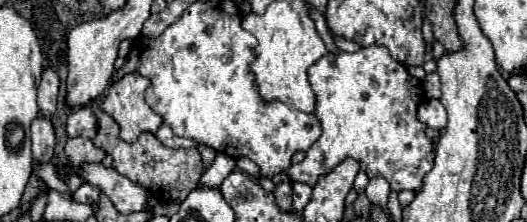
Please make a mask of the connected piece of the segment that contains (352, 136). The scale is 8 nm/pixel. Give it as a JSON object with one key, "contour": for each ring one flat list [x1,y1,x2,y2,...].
{"contour":[[380,45,362,47,354,53,328,53,308,69,308,79,316,93,316,117,322,123,322,135,306,151,306,159,298,165,292,165,286,175,292,177,292,181,312,187,320,175,328,173,346,157,358,157,370,159,370,179,384,177,390,183,390,189,396,193,402,189,418,193,422,189,424,175,434,163,434,143,430,137,426,137,426,125,416,115,416,109,424,99,422,83,412,77,402,63,394,61,388,49]]}

